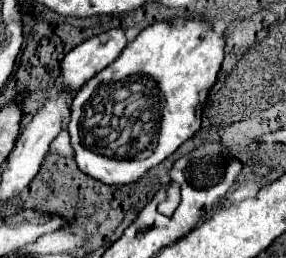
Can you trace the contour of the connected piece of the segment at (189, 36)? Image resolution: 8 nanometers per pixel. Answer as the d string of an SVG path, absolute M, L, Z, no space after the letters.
M177 19L175 25L149 25L131 43L127 43L127 47L125 43L123 29L111 29L107 33L95 35L65 55L59 73L63 91L79 91L73 97L69 121L75 161L85 175L105 185L131 185L139 181L149 169L157 167L163 159L175 153L181 143L199 131L201 109L207 99L207 91L217 79L223 61L225 39L223 35L211 33L211 27L199 19Z

